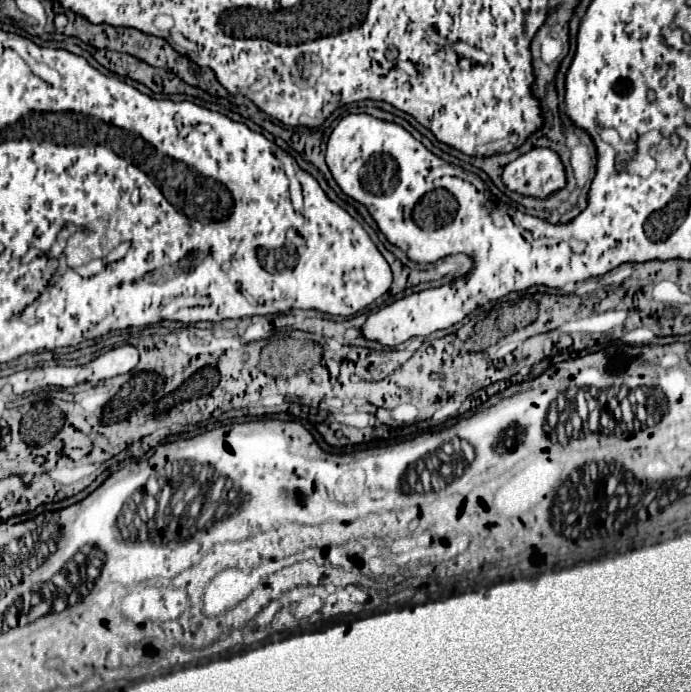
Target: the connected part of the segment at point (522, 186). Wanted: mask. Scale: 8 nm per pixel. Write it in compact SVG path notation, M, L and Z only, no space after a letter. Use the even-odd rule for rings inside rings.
M531 148L505 166L503 182L509 190L525 196L547 198L565 186L565 170L561 158L549 148Z

